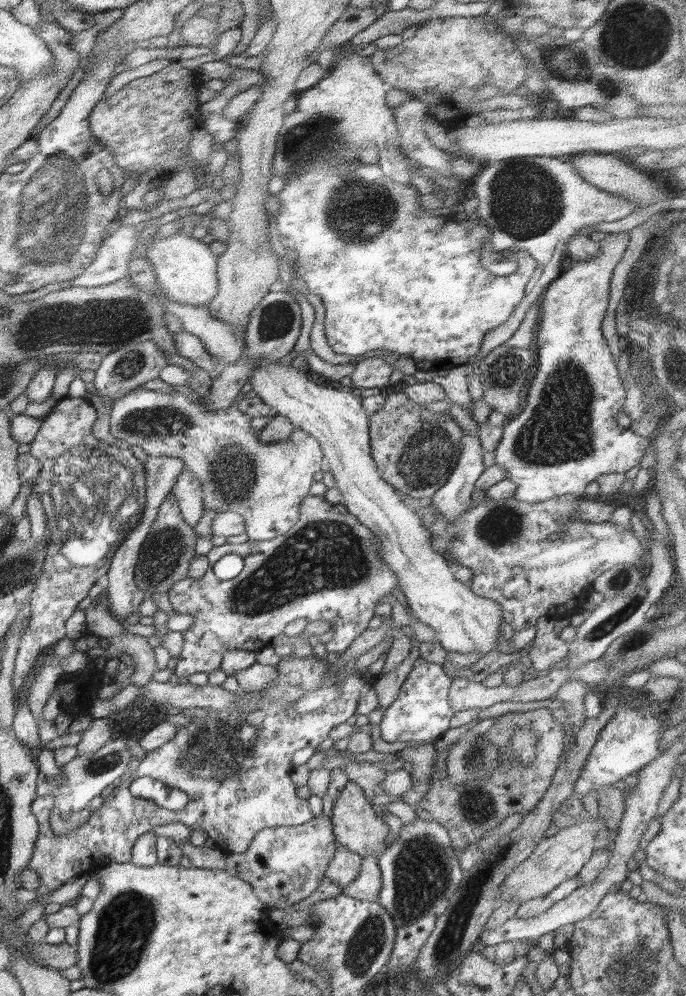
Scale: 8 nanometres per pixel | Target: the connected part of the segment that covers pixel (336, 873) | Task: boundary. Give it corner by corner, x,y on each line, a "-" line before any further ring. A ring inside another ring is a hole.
344,845
337,846
336,853
334,853
334,857
326,869
325,876
338,883
340,888
344,890
344,887
358,876
361,864
362,857
358,853
350,851

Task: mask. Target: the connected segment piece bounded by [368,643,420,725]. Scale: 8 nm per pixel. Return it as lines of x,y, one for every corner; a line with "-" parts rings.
413,644
411,651
404,661
382,677
378,679
375,685
375,692
379,697
379,706
376,711
368,715
370,724
381,724
384,719
386,710
399,698
403,693
407,676
414,668
414,662
418,660
420,653
418,652
418,645

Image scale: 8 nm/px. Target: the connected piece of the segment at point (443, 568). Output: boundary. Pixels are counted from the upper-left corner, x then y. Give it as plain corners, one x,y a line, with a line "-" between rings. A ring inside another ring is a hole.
280,360
253,368
250,384
260,400
272,407
274,413
288,417
292,425
308,432
320,443
325,462
329,464
329,471
336,481
333,497
346,506
360,523
380,539
382,559
398,575
399,588
404,592
415,618
436,632
434,641
440,643
440,646
448,652
460,652
460,654
474,652
484,656
492,650
497,650
498,638
501,636
500,624
503,624
500,603
494,599
478,596
469,585
454,577
454,566
432,548
432,536
423,525
421,518
402,502
401,494
383,479
371,455
369,414
362,406
360,397
353,395
347,389
337,390
319,385
311,373
302,371
301,368
294,368
292,364
280,364

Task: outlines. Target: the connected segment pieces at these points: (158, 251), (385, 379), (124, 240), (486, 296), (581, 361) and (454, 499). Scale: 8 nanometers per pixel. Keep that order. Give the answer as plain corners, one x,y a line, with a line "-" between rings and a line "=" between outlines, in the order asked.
176,233
141,247
152,264
163,297
186,305
209,305
218,293
217,255
208,244
190,235
=
373,357
356,362
350,378
355,388
385,389
390,384
390,374
394,370
394,366
385,362
382,357
=
122,224
112,236
102,239
95,260
81,276
70,281
72,285
78,288
96,288
123,280
128,275
132,254
142,244
138,239
138,231
135,226
=
334,146
320,148
313,159
308,158
300,175
291,176
286,180
284,188
277,194
280,210
270,222
273,230
278,230
283,242
290,251
295,251
299,255
300,261
297,262
292,279
300,277
304,279
308,292
318,295
324,305
324,326
328,345
336,354
344,356
364,356
367,352
374,350
385,350
409,357
416,363
418,370
426,372
448,372
452,368
460,367
472,361
481,352
484,336
494,328
502,326
510,316
513,315
514,308
524,299
526,286
535,274
534,260
532,262
522,262
522,268
518,268
518,278
499,278
482,267
484,243
488,244
489,238
494,234
490,232
482,220
457,221
454,215
450,216
416,216
420,208
420,190
413,184
396,184
390,180
380,164
344,164
340,160
=
627,231
619,234
610,234
609,237
600,241
599,244
601,244
601,252
595,258
573,263
570,270
566,274
562,273
557,280
554,280
538,300
538,331
534,333
534,346
538,347
537,356
539,359
537,371
534,374
534,380
530,382
527,388
524,407
503,426
502,438
500,438
500,442
498,442
496,450
494,450
495,463
506,469
506,479
512,479
512,482
516,483
516,492
513,497
522,502
527,500
530,504
536,504
537,502
550,500
562,495
574,495
581,498
585,492
584,490
586,490
586,486
592,484
598,478
598,475
625,474
630,468
638,466
650,445
648,438
629,432
616,422
616,415
620,410
623,410
622,406
626,400
626,390
622,383
622,376
618,373
616,356
610,352
609,344
606,343
606,338
604,338
601,330
602,320
604,320
606,308
608,307
611,279
616,264
619,263
622,255
626,252
627,245
629,244
629,234
=
463,430
458,462
450,472
446,484
439,488
431,499
440,517
452,521
473,504
471,497
475,490
475,482
486,470
482,463
484,452
478,436
472,436

